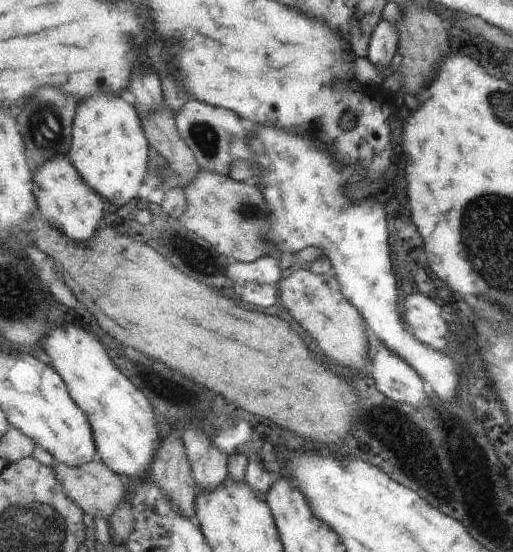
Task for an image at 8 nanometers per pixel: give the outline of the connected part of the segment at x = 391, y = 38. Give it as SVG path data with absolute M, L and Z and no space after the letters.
M380 19L370 33L365 58L375 70L384 72L390 65L390 59L397 53L397 43L398 33L392 22Z

